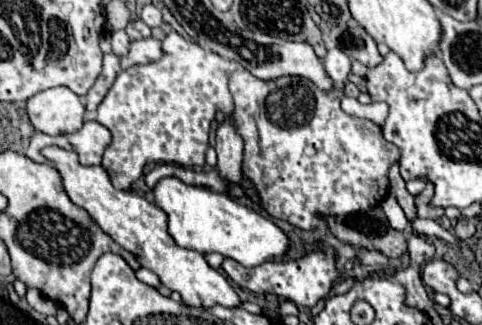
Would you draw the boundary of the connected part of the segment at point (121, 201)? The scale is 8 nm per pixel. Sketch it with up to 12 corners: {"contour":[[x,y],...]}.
{"contour":[[46,147],[76,205],[182,303],[240,307],[166,213],[114,189],[100,165]]}

